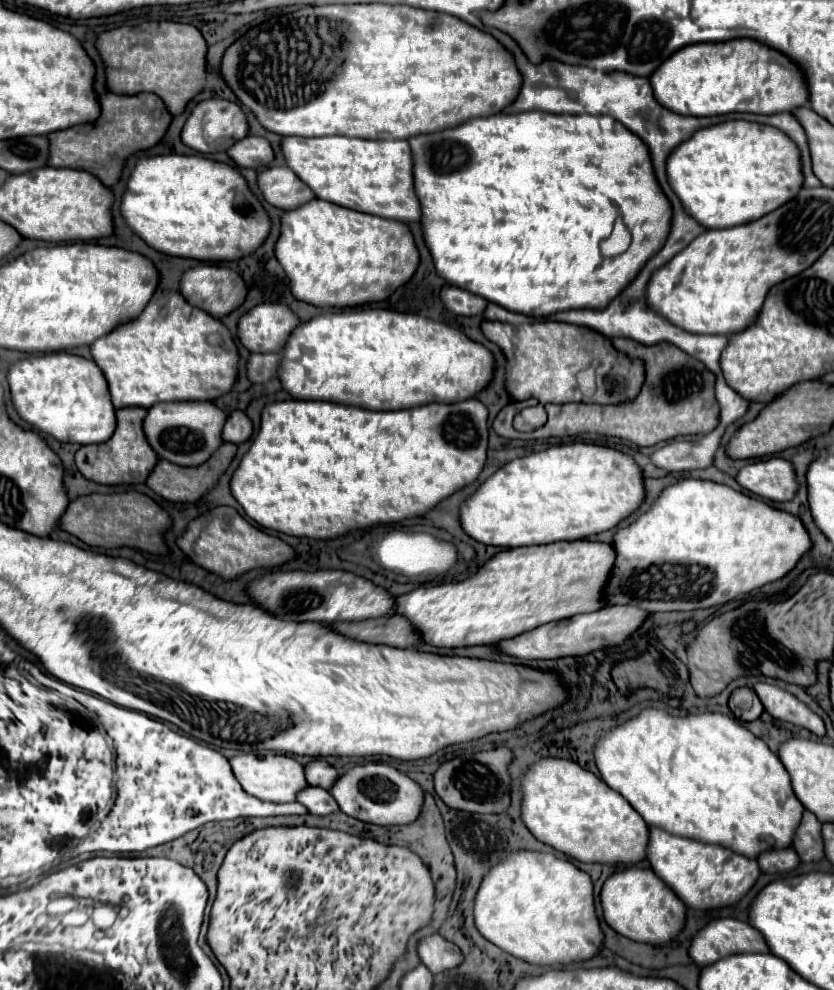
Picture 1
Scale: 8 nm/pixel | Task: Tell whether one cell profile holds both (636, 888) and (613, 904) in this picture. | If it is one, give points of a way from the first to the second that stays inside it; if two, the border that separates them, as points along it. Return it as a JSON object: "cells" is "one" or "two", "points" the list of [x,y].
{"cells":"one","points":[[616,912]]}

